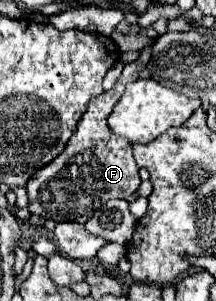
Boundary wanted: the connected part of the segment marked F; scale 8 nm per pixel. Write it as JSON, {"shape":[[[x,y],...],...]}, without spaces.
{"shape":[[[151,47],[143,49],[135,63],[125,65],[115,87],[111,91],[105,91],[103,95],[95,97],[89,103],[87,115],[81,117],[83,121],[79,123],[75,135],[69,139],[67,149],[57,159],[53,159],[47,167],[43,167],[43,169],[35,171],[35,175],[31,175],[25,189],[29,195],[29,211],[33,215],[41,215],[41,217],[47,217],[53,221],[85,223],[95,213],[95,209],[99,209],[107,199],[113,199],[113,197],[125,199],[139,189],[139,185],[141,185],[139,167],[133,159],[131,143],[127,143],[127,139],[115,135],[107,127],[107,115],[113,111],[115,103],[121,99],[125,85],[139,77],[139,73],[147,65],[149,57],[151,57]]]}

